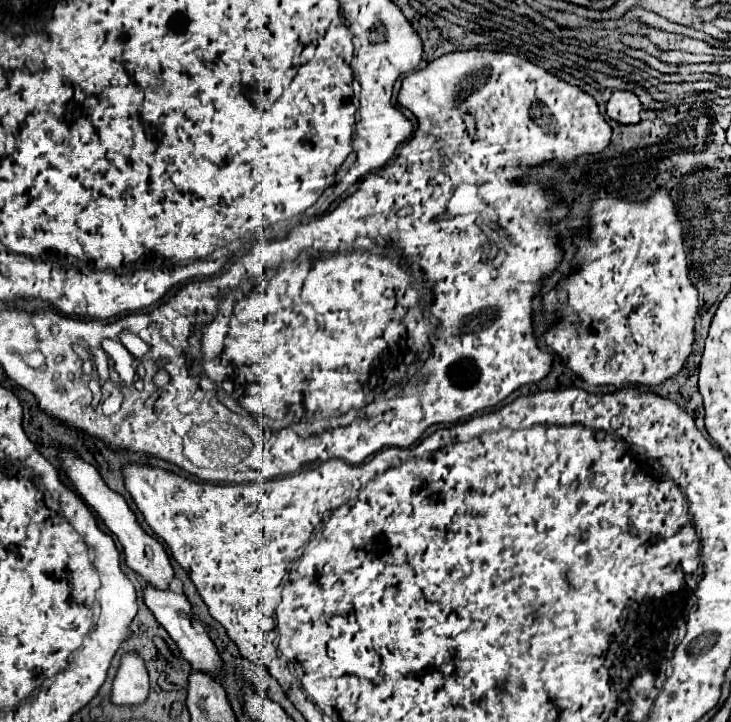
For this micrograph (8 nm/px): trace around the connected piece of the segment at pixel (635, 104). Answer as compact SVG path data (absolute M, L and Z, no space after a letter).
M613 92L607 104L607 116L619 124L637 124L641 112L641 102L631 92Z

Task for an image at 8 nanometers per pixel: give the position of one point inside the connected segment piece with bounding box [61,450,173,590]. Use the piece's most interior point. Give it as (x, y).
(143, 554)

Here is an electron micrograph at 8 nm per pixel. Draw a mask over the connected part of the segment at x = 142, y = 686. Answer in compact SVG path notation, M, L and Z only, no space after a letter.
M125 654L113 680L111 702L115 706L141 706L149 696L149 676L137 654Z

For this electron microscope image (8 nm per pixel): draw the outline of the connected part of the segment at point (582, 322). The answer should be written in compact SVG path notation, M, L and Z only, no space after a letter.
M657 190L647 202L633 204L627 200L595 200L591 206L591 228L589 232L583 232L581 236L575 234L575 244L579 246L579 254L575 258L577 262L577 272L557 284L555 290L543 296L543 314L555 314L561 312L563 318L543 336L543 342L547 348L551 348L557 356L563 358L563 362L585 382L589 384L611 384L611 386L657 386L663 384L667 378L675 376L681 366L685 364L687 356L691 354L691 344L695 336L695 316L697 316L697 288L689 280L689 268L687 268L687 254L683 250L683 234L681 234L681 224L675 214L675 206L671 198L667 196L665 190Z

